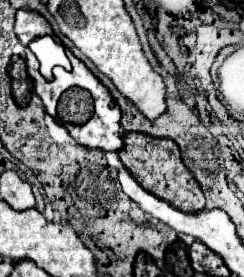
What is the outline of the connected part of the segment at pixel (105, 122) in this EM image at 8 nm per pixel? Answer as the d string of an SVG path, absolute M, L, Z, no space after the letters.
M98 79L82 87L90 91L96 109L90 121L80 125L80 131L70 131L70 135L88 149L120 151L124 143L122 143L122 127L120 127L120 109L116 101Z

